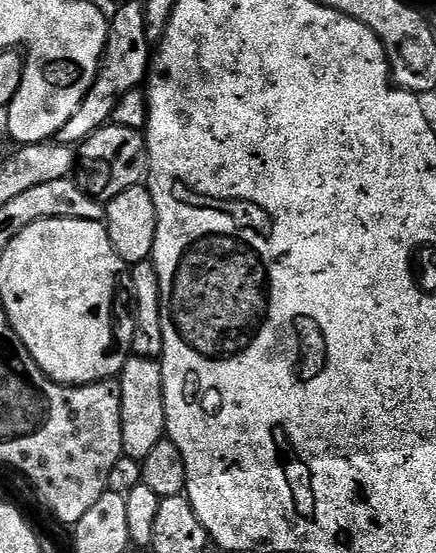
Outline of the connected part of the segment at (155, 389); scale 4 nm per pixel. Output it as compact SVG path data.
M131 354L116 382L120 385L122 454L141 461L148 457L148 453L152 453L152 449L156 449L156 445L160 445L162 439L167 438L161 362Z

